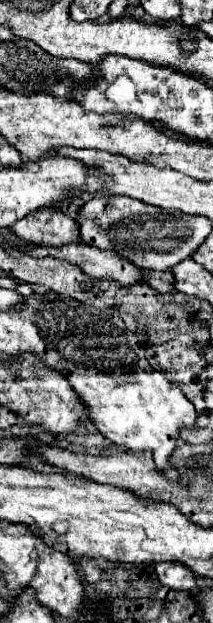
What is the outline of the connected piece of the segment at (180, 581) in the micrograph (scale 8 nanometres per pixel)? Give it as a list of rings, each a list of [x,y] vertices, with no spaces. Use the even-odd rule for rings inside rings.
[[[160,562],[156,564],[156,574],[162,586],[168,586],[172,590],[186,590],[194,592],[196,590],[196,576],[190,568],[182,566],[180,562]]]

